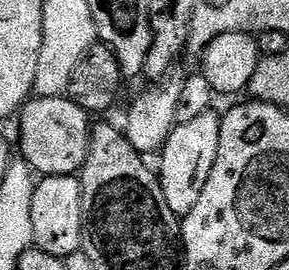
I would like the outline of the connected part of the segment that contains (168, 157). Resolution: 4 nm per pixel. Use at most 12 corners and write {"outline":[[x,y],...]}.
{"outline":[[221,115],[176,124],[159,152],[170,216],[195,209],[215,157]]}

